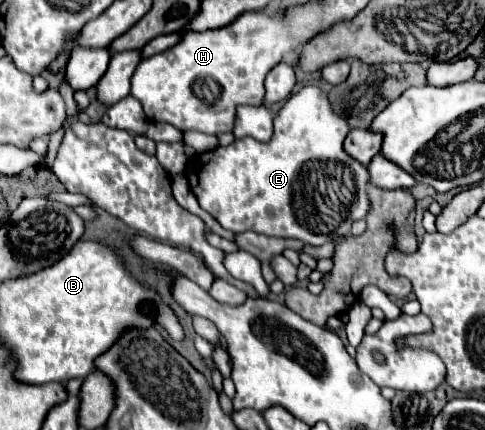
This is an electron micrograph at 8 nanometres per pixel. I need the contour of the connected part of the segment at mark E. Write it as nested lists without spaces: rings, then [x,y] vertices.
[[[306,85],[298,93],[290,95],[286,105],[274,117],[274,135],[268,143],[258,143],[256,139],[246,137],[236,139],[228,147],[216,147],[212,151],[198,153],[188,161],[184,175],[200,207],[228,231],[256,231],[270,237],[324,245],[334,241],[338,235],[348,235],[352,221],[362,219],[370,207],[366,199],[366,167],[342,151],[346,135],[348,127],[342,123],[342,119],[338,119],[338,115],[334,115],[334,111],[330,111],[326,95],[318,87]]]

